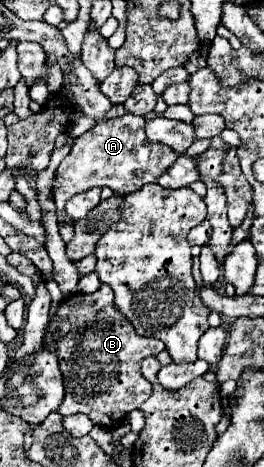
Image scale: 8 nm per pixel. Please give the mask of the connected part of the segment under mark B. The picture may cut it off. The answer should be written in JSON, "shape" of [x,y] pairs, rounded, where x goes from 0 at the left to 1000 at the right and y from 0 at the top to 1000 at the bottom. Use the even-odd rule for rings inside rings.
{"shape":[[[386,610],[341,632],[250,636],[174,696],[167,726],[174,743],[220,756],[220,777],[242,803],[250,850],[220,876],[235,893],[318,884],[356,910],[432,919],[492,880],[523,876],[568,850],[576,824],[538,807],[530,777],[538,769],[621,752],[621,734],[515,717],[500,692],[439,662],[409,610]],[[227,683],[265,687],[265,709],[212,734],[189,713],[212,709]]]}

